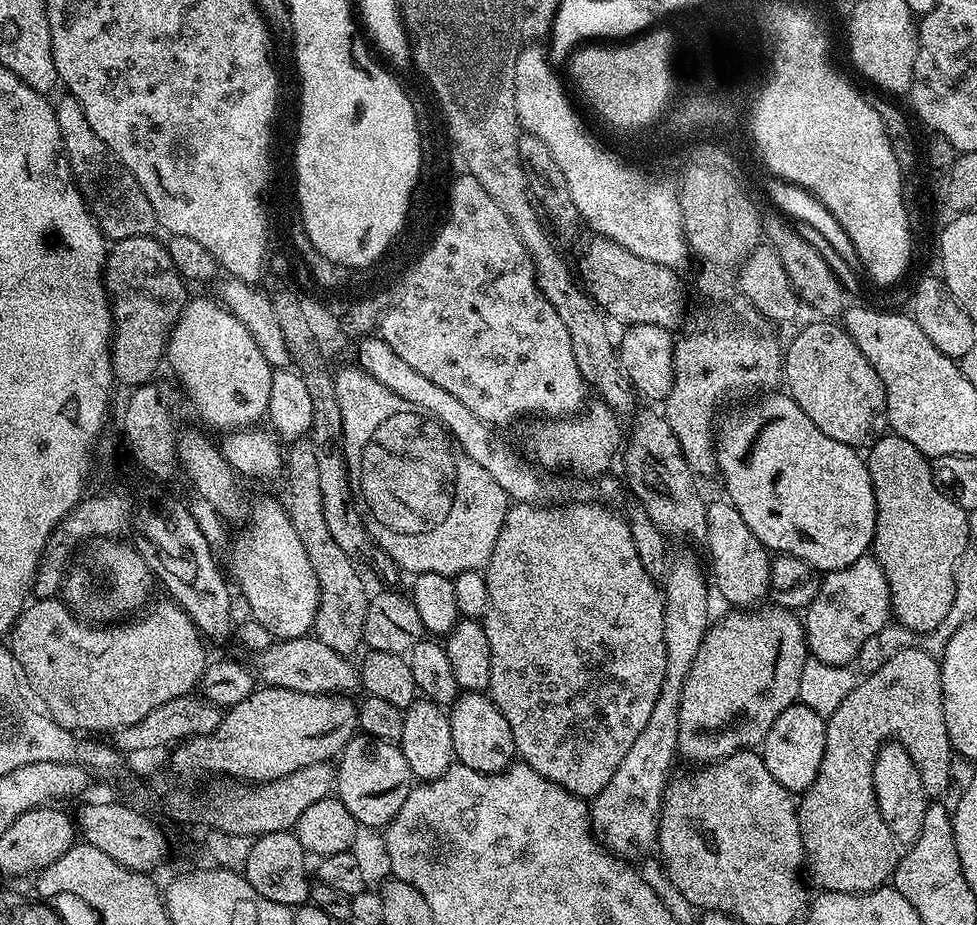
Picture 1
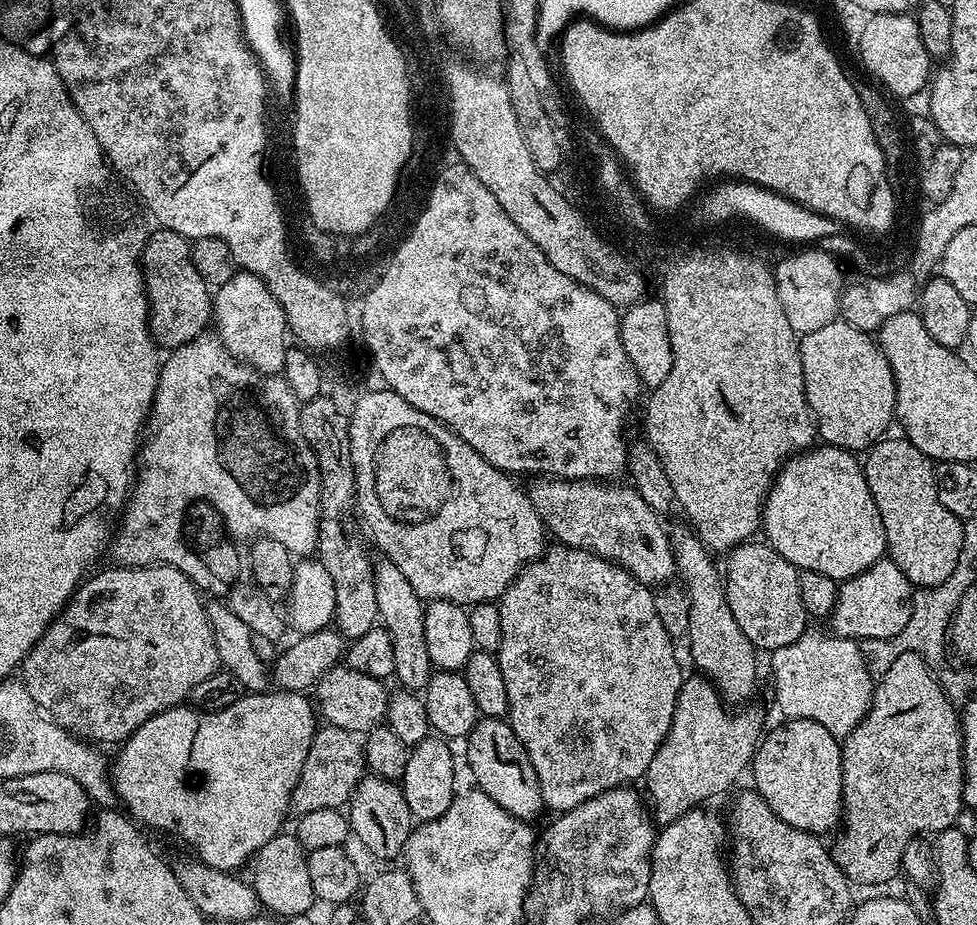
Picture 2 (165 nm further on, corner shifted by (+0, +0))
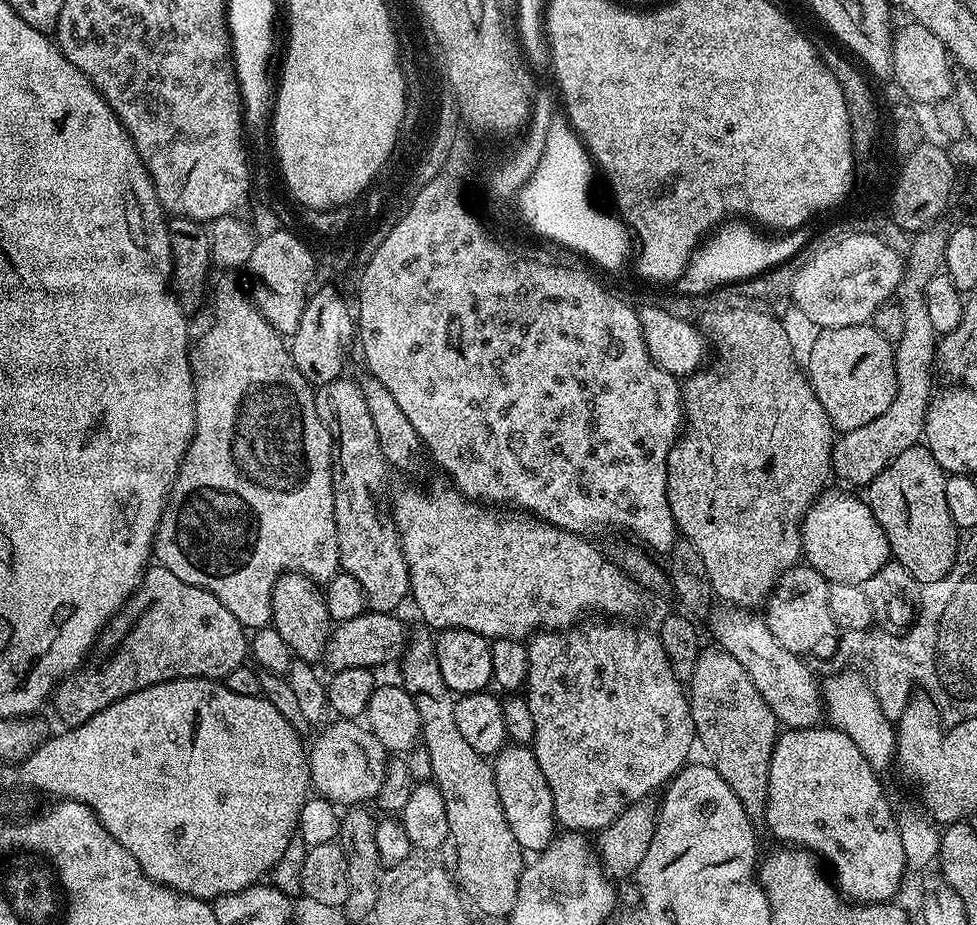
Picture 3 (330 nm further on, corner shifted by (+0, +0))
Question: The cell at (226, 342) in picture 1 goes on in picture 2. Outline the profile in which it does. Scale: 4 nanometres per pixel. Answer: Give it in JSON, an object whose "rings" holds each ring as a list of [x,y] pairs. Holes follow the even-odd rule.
{"rings":[[[236,271],[230,278],[230,282],[226,282],[221,288],[215,289],[212,301],[212,315],[214,317],[215,335],[219,336],[221,344],[227,348],[231,356],[252,365],[257,372],[265,374],[283,373],[284,354],[286,351],[284,339],[289,339],[290,336],[288,319],[278,302],[278,298],[274,298],[274,294],[270,294],[270,290],[262,282],[262,278],[258,278],[252,272]]]}

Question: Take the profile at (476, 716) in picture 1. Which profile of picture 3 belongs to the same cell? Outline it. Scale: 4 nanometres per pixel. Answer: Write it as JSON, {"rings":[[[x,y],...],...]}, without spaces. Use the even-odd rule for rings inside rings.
{"rings":[[[509,743],[500,749],[491,761],[494,782],[498,786],[498,798],[502,798],[502,810],[514,838],[528,854],[539,854],[551,846],[558,835],[558,825],[554,814],[554,798],[550,786],[546,786],[546,774],[538,766],[531,747]]]}

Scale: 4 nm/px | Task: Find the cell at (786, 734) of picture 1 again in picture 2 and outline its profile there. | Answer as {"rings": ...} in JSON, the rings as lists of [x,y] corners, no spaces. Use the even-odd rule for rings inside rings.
{"rings":[[[786,720],[768,734],[752,756],[750,776],[752,772],[755,791],[782,822],[798,830],[825,834],[835,829],[844,811],[841,741],[825,726],[808,720]]]}

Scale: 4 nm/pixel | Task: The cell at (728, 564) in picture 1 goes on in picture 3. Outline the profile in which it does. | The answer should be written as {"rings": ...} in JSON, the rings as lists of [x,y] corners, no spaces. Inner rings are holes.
{"rings":[[[804,562],[780,575],[780,580],[762,608],[764,621],[774,642],[786,646],[786,650],[791,652],[805,654],[804,652],[814,651],[831,632],[834,632],[828,605],[829,583],[826,577],[818,574],[818,570],[809,568]]]}

